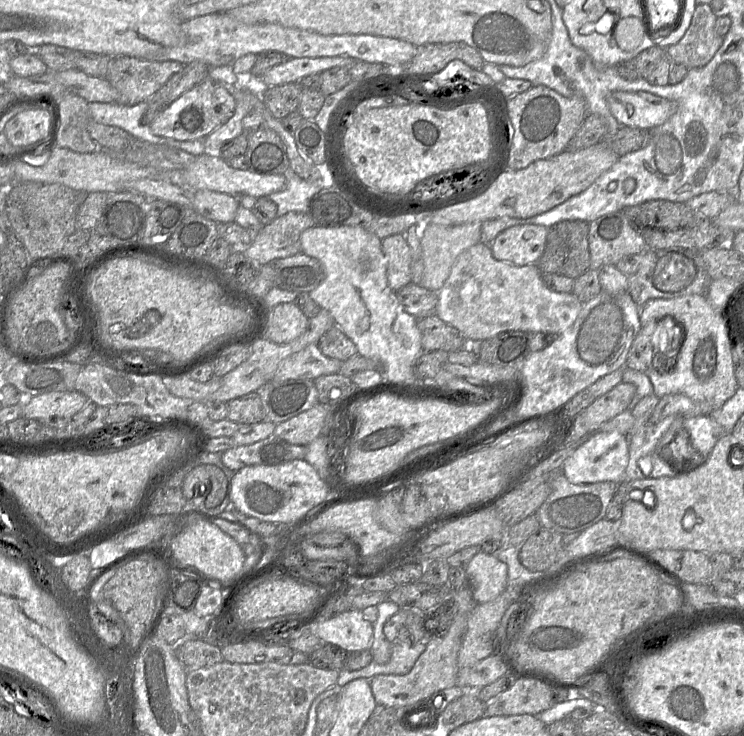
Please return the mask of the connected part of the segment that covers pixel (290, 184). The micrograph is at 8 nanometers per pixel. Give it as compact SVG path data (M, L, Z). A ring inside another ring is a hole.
M290 167L283 175L286 177L285 188L268 196L277 205L277 216L282 216L288 212L307 213L311 199L321 191L321 177L318 181L306 181Z

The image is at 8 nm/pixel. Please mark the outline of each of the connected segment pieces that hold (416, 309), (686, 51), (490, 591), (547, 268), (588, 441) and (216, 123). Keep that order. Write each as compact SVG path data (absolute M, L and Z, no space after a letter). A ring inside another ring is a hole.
M409 283L396 293L404 310L418 320L436 314L437 292L428 290L419 284Z
M709 4L696 5L682 39L666 49L669 60L688 69L709 63L723 43L723 37L715 32L716 19Z
M477 552L465 568L473 598L485 603L497 598L507 587L507 565L495 555Z
M561 221L548 229L545 250L536 263L541 273L560 274L572 279L590 268L589 223Z
M595 431L588 435L563 462L562 473L574 484L604 481L622 483L628 464L628 437L616 432Z
M207 77L160 111L150 128L155 135L163 138L178 141L203 140L227 122L233 116L235 108L236 100L229 88Z

